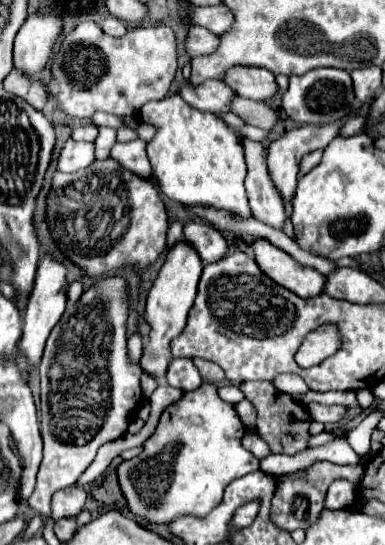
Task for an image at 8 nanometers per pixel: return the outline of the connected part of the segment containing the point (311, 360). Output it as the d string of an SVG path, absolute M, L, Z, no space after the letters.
M335 325L317 327L303 339L299 351L295 353L295 361L303 369L319 365L323 359L339 351L341 343L343 343L343 337L339 335L339 329Z

